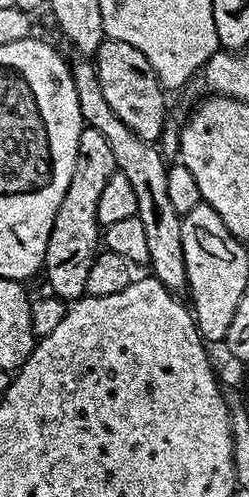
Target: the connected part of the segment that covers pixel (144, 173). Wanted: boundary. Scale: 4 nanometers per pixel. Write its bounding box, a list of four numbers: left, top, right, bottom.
[71,59,187,295]

